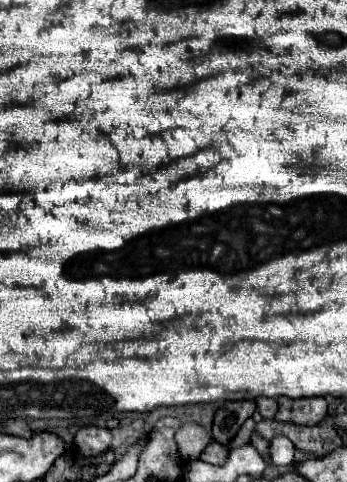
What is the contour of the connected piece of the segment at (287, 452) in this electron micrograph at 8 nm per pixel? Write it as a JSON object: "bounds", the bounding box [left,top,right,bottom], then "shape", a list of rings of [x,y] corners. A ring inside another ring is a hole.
{"bounds":[270,436,294,466],"shape":[[[286,436],[270,440],[270,462],[274,466],[288,466],[294,460],[294,444]]]}

